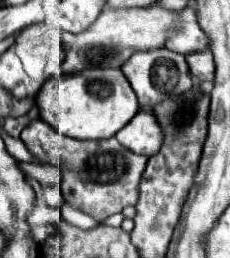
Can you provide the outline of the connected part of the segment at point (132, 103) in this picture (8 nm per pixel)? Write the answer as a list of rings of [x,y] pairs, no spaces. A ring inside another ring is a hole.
[[[86,69],[62,77],[50,77],[38,97],[40,119],[50,123],[66,137],[74,139],[108,139],[114,137],[138,113],[138,99],[120,69]]]

